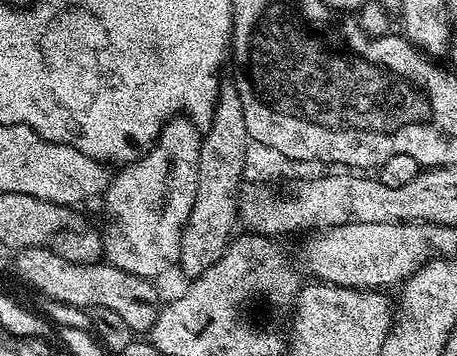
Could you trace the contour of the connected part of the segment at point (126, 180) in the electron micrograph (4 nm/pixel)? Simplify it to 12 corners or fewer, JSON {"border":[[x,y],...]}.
{"border":[[169,119],[101,199],[106,262],[152,281],[178,264],[200,128]]}

